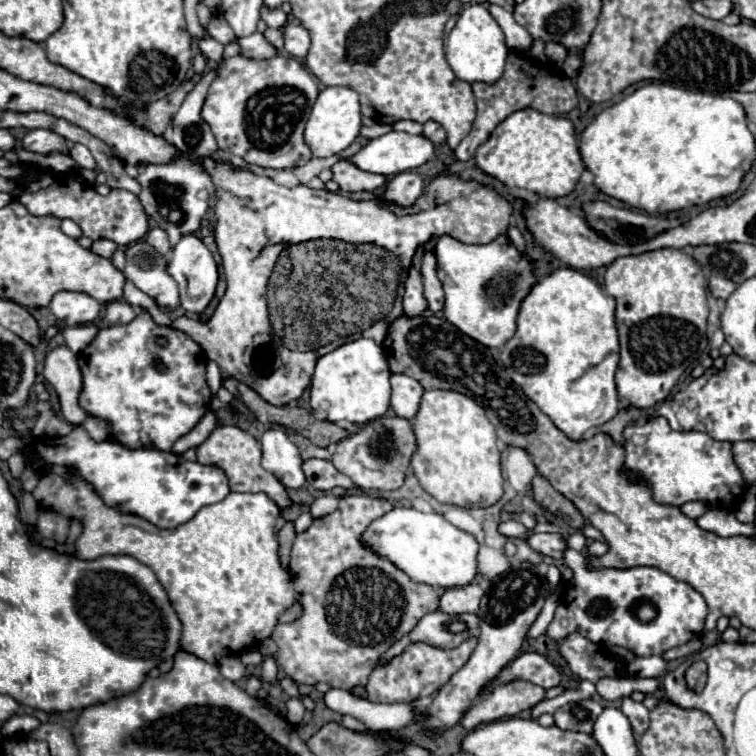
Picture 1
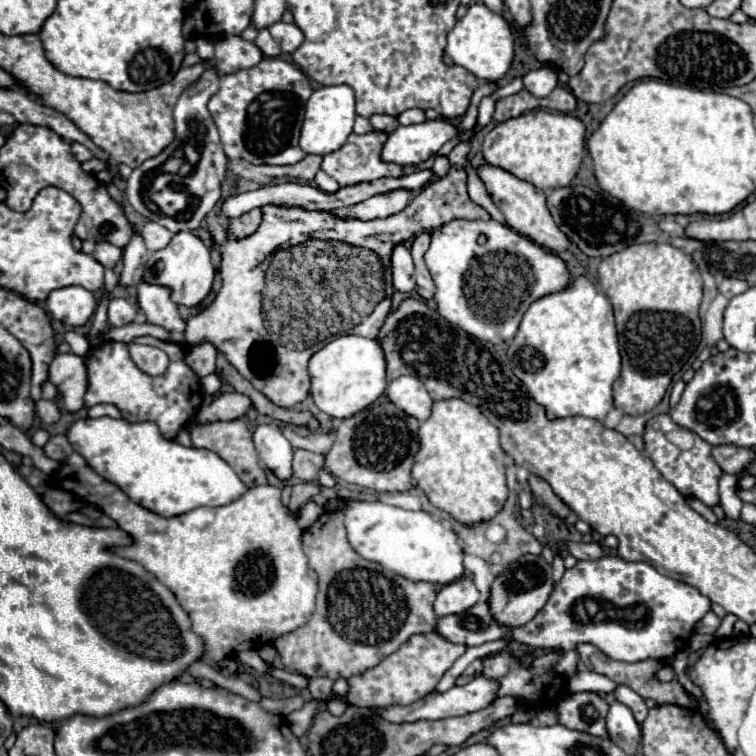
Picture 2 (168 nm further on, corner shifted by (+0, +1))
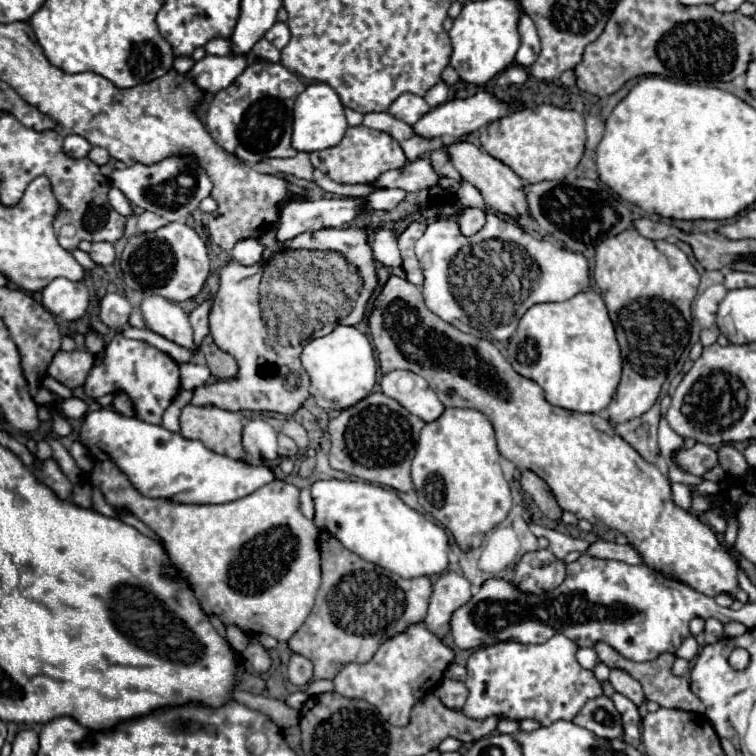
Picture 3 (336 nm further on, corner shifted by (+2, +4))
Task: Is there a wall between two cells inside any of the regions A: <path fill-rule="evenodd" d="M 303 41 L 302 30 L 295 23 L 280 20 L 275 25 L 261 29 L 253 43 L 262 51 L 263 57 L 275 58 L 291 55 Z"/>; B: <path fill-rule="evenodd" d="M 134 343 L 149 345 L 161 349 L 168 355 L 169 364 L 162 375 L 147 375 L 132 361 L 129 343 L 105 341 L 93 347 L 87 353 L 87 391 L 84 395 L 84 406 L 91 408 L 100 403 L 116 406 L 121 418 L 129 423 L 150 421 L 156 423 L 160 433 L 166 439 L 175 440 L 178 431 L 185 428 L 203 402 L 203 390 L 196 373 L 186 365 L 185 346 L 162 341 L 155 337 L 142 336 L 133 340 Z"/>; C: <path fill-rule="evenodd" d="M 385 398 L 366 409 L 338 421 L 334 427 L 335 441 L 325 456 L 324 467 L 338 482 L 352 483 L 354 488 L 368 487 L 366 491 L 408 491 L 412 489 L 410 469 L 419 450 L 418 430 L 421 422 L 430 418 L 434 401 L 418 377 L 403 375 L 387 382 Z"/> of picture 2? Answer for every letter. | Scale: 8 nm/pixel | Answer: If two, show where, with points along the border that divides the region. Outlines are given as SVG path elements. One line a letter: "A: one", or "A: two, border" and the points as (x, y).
A: two, border (267, 28), (269, 35), (278, 44), (284, 55)
B: one
C: two, border (385, 398), (403, 410), (420, 422)

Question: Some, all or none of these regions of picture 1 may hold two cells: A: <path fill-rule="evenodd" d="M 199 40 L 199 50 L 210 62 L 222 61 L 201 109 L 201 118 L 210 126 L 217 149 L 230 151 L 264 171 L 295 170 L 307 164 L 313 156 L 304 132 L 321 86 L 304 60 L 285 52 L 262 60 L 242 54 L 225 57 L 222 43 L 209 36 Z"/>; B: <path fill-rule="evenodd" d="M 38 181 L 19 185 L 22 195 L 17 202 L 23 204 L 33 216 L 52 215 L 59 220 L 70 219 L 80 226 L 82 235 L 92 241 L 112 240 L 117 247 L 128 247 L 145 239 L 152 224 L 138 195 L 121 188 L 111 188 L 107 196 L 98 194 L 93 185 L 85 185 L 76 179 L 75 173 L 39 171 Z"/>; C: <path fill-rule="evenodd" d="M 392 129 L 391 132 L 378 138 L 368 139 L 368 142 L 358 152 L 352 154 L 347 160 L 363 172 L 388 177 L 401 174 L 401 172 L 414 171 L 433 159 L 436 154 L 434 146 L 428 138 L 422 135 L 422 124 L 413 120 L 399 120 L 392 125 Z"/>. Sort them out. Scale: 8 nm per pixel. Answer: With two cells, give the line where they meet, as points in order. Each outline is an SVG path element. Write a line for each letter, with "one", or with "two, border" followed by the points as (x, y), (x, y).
A: one
B: one
C: two, border (393, 129), (407, 132), (421, 135)

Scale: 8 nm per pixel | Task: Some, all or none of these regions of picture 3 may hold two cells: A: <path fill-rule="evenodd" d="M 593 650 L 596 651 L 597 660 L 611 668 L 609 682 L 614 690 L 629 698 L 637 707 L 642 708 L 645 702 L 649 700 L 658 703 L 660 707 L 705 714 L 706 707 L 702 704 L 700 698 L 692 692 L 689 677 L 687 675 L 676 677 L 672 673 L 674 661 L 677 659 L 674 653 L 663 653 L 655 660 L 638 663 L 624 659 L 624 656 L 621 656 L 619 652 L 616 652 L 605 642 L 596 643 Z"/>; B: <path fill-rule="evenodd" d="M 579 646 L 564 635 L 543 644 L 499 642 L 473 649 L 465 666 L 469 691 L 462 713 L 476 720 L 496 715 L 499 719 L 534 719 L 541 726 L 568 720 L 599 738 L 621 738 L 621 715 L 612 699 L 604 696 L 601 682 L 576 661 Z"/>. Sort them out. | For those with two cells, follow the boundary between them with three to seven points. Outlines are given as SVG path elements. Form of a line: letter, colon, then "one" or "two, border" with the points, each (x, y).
A: two, border (611, 669), (614, 667), (623, 669), (631, 675), (641, 686), (646, 700)
B: two, border (602, 695), (592, 697), (572, 717), (572, 720)

